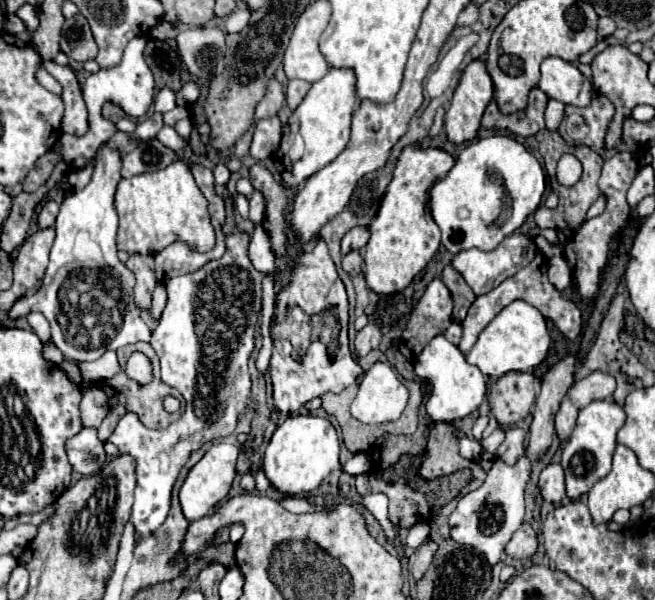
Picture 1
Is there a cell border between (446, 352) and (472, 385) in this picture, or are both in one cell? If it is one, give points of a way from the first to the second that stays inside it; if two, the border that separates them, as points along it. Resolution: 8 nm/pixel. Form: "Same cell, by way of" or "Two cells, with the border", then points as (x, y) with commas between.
Same cell, by way of (454, 368)

